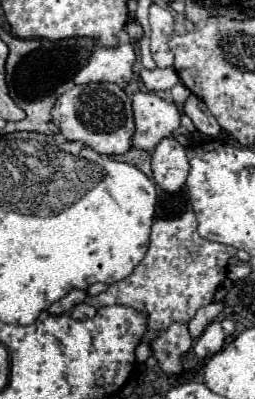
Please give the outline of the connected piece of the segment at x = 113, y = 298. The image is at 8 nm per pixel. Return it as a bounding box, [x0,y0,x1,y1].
[85,210,235,330]

